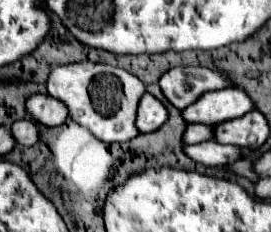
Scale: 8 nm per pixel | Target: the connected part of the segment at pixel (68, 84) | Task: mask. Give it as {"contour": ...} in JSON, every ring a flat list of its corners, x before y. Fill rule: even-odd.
{"contour":[[91,61,61,65,51,71,47,93,61,99,69,107,71,119,87,127,105,143,127,143,141,133,137,129,137,109,147,89,139,77,125,69]]}

